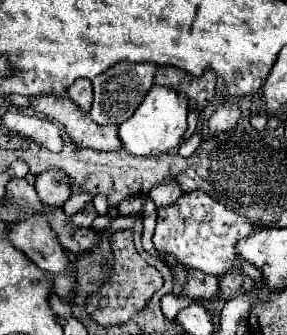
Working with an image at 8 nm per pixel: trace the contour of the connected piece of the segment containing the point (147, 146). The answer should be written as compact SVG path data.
M152 86L144 102L138 106L132 118L120 124L120 140L126 152L132 156L158 156L176 148L182 142L186 132L188 118L188 100L182 92L176 92L168 86Z

